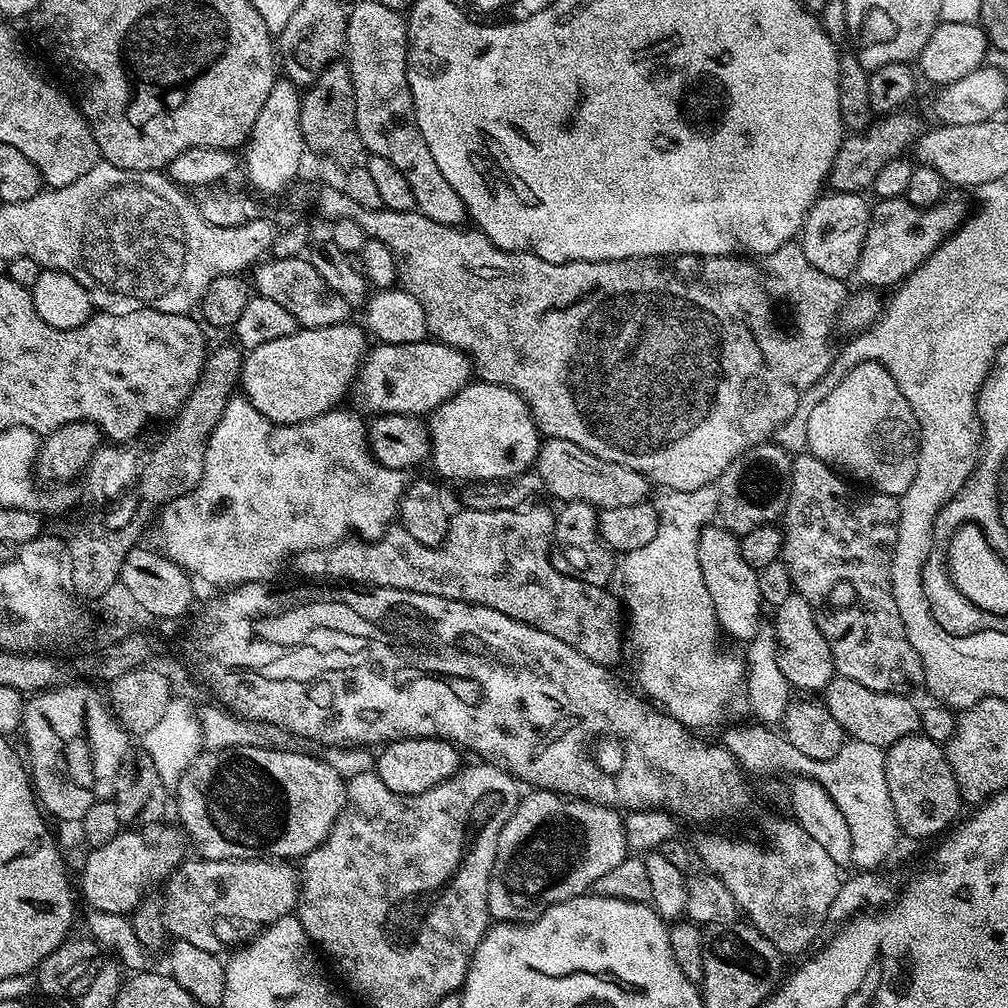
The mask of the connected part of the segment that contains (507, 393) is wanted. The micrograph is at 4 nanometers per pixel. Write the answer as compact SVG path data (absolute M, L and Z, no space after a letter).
M469 382L465 388L455 392L445 404L436 407L436 411L430 416L430 435L432 438L430 464L433 464L441 472L439 475L448 482L453 482L452 480L487 482L522 474L535 465L536 454L542 443L541 429L531 408L519 392L483 382Z

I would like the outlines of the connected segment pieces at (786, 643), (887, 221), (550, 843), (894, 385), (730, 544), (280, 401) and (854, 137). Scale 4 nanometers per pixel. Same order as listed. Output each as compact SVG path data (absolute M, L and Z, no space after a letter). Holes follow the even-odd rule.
M793 594L786 598L786 602L775 605L774 612L776 612L776 636L780 639L778 659L782 674L793 689L801 688L804 691L801 693L804 694L819 693L828 687L837 671L830 642L826 642L822 634L816 611L810 606L810 602L806 602L804 596Z
M945 195L939 204L931 204L921 207L912 203L911 200L901 196L886 196L877 199L871 205L871 216L869 218L868 233L865 236L865 244L862 246L858 276L865 280L865 285L883 288L886 284L897 285L909 276L940 243L948 239L969 215L970 208L960 196Z
M529 792L532 793L529 796L527 793L521 799L498 838L492 881L488 887L488 915L500 922L527 921L533 915L531 904L536 910L543 910L549 904L585 895L595 880L596 883L603 881L604 876L630 856L626 820L616 808L606 804L593 804L591 800L582 800L575 796L566 796L563 792ZM563 848L572 848L572 861L568 864L568 872L556 872L556 852L562 851Z
M865 360L851 365L845 372L848 373L816 401L808 423L807 451L835 466L841 473L871 486L875 491L899 498L904 495L910 482L914 482L914 474L918 470L920 438L914 410L902 394L898 382L883 364Z
M707 526L701 530L698 542L698 562L710 590L719 627L736 640L752 640L760 632L760 611L766 608L760 593L760 574L742 554L735 532L723 526Z
M352 323L335 324L329 328L301 327L286 338L274 338L274 342L262 342L262 346L251 349L243 357L243 368L240 372L239 383L242 385L243 395L274 424L297 424L333 411L339 405L336 403L343 396L345 399L349 395L356 373L360 371L370 348L365 329Z
M900 110L887 118L880 118L864 131L849 133L835 156L834 166L828 179L829 187L837 192L859 192L875 183L877 174L889 161L903 157L904 147L913 139L912 116L908 110Z

